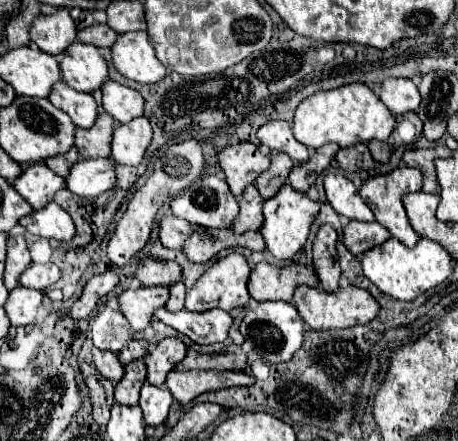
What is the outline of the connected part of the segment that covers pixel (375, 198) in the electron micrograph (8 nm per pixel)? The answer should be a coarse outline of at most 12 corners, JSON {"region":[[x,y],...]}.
{"region":[[399,166],[371,176],[361,198],[391,236],[415,246],[419,236],[403,208],[421,190],[421,172]]}

